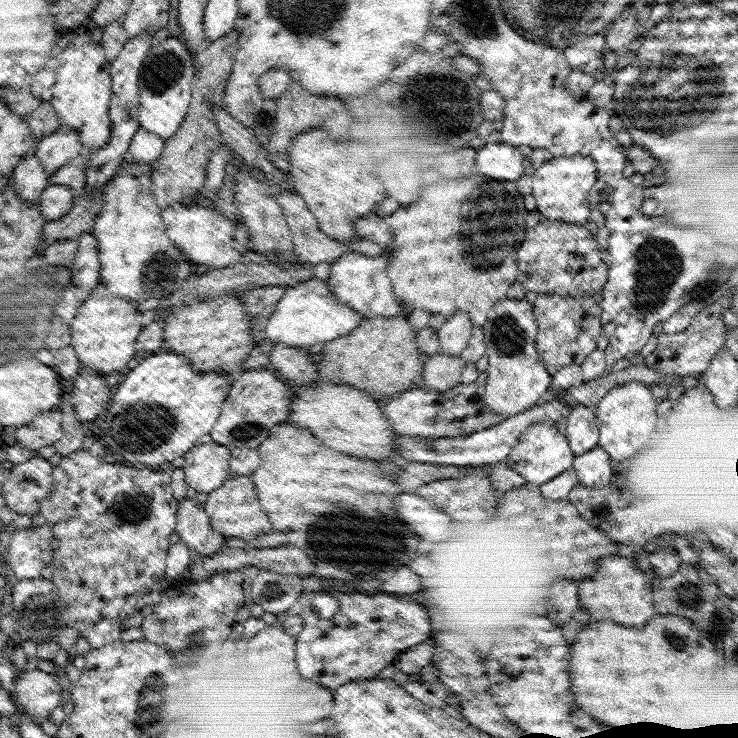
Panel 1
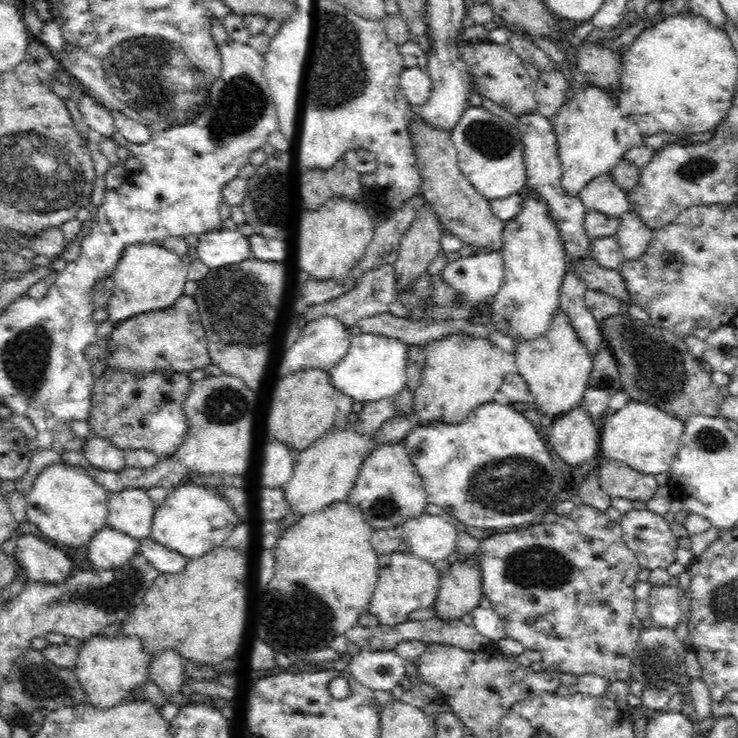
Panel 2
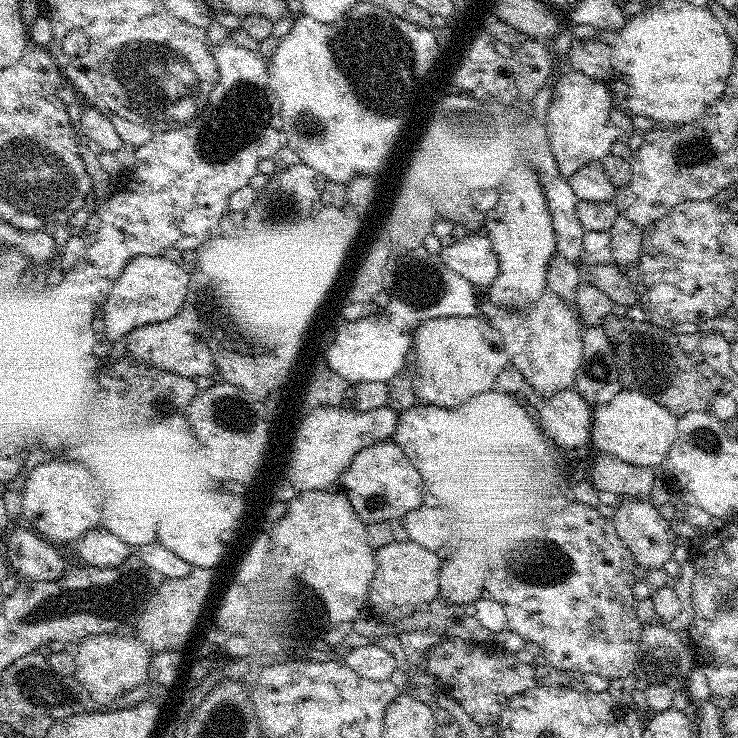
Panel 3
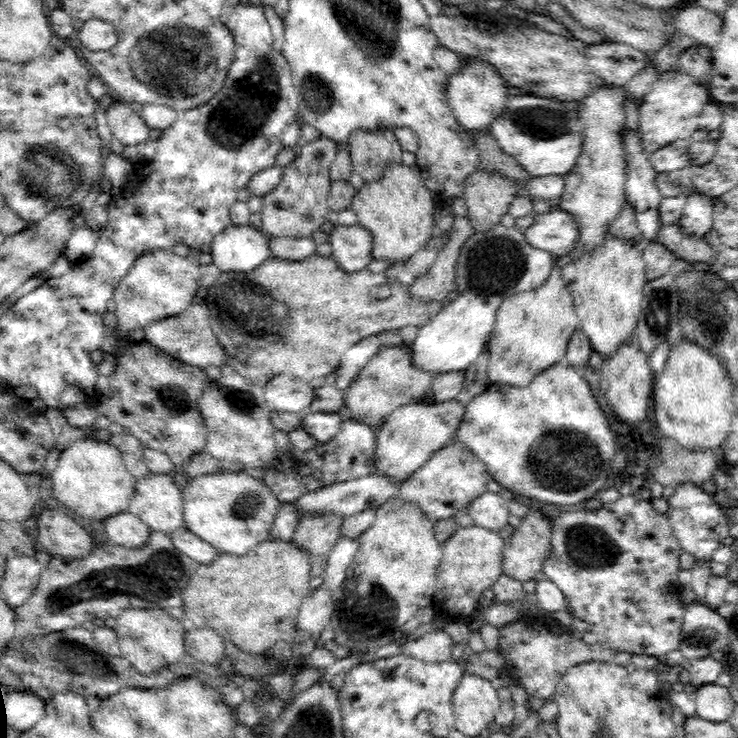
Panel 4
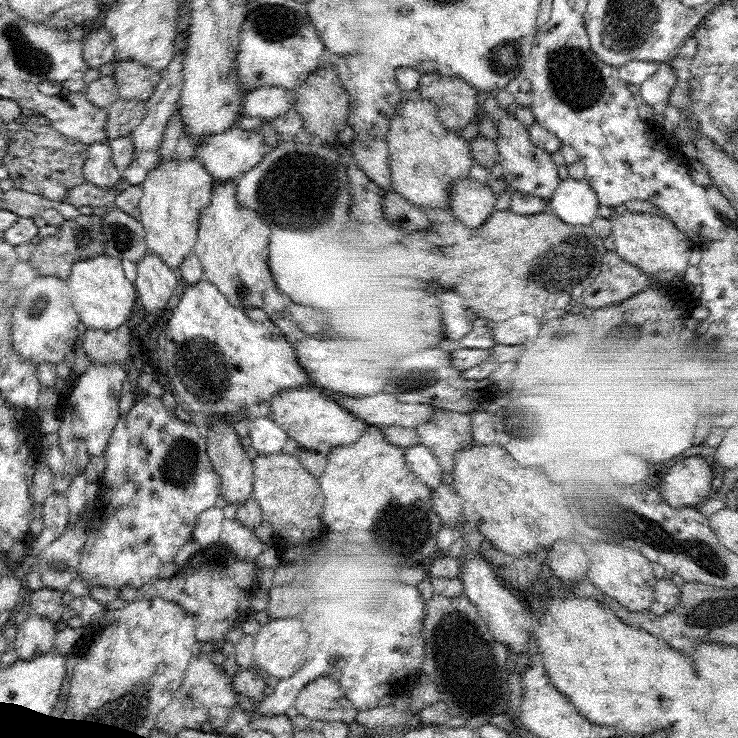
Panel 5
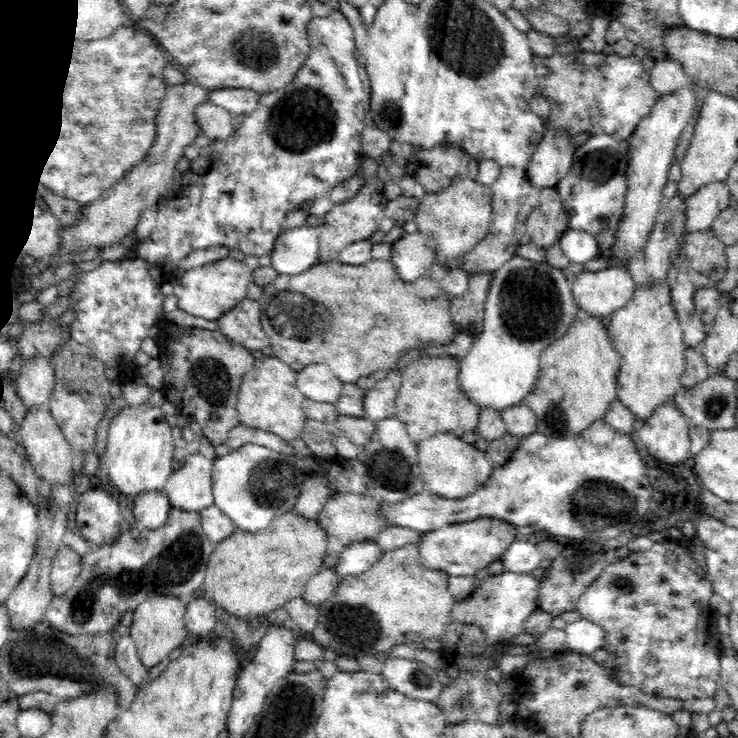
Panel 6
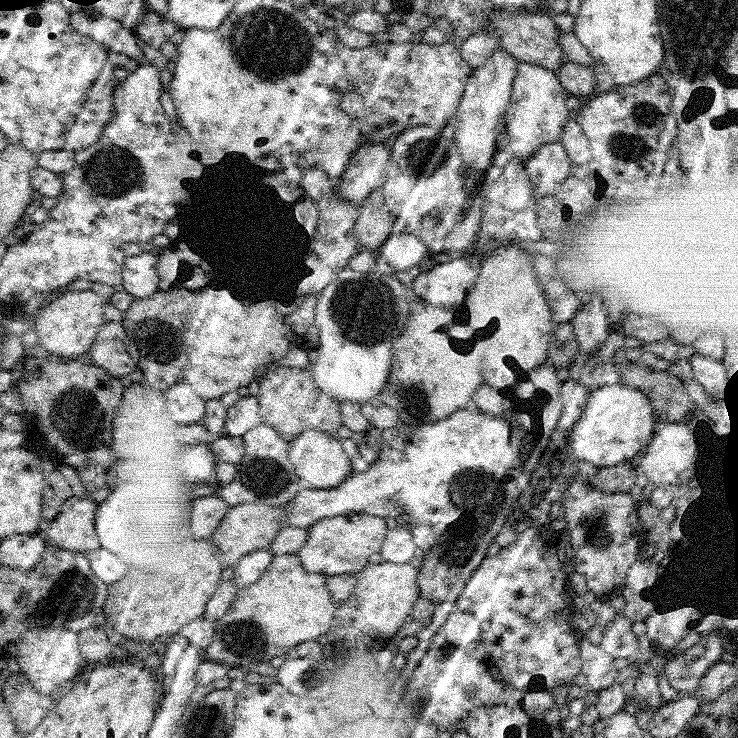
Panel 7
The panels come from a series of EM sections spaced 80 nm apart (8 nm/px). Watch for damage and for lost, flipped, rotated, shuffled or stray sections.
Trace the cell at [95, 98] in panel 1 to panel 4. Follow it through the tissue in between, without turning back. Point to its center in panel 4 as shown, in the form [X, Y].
[674, 105]

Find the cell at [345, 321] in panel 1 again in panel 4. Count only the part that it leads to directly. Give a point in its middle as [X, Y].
[494, 264]

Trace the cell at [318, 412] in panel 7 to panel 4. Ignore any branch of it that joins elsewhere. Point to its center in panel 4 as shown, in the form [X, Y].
[386, 383]

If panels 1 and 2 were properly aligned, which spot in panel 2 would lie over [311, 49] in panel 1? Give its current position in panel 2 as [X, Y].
[323, 132]

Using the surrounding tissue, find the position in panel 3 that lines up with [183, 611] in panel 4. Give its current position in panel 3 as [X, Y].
[149, 626]

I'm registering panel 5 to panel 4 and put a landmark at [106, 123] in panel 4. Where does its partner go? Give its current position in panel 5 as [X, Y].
[683, 80]

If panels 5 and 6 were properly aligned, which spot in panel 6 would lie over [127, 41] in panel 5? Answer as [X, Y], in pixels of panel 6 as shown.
[720, 167]

